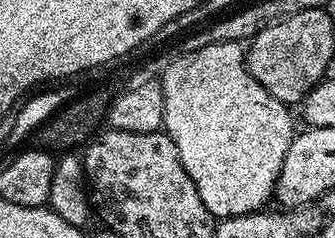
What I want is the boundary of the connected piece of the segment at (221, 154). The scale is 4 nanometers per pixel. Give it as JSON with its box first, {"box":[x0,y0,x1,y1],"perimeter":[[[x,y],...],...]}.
{"box":[161,42,297,219],"perimeter":[[[240,42],[213,43],[209,47],[201,47],[195,53],[184,52],[182,56],[177,58],[163,73],[163,89],[161,88],[163,129],[173,139],[173,143],[177,143],[181,163],[185,167],[189,179],[193,179],[193,183],[197,187],[197,195],[201,195],[201,203],[205,203],[205,207],[211,212],[211,216],[216,219],[236,217],[237,215],[262,210],[266,206],[263,204],[267,200],[269,202],[272,200],[275,184],[281,171],[281,163],[285,159],[285,155],[291,146],[291,140],[295,138],[297,132],[296,126],[291,126],[292,110],[282,101],[273,99],[273,95],[269,95],[269,91],[265,91],[265,87],[261,87],[261,83],[257,83],[257,79],[253,79],[253,75],[247,69],[244,46]]]}

